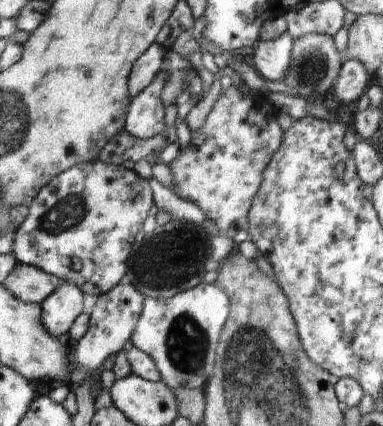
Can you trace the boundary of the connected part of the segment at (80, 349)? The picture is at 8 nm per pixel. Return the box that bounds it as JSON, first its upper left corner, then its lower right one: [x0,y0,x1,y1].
[73,281,145,373]

